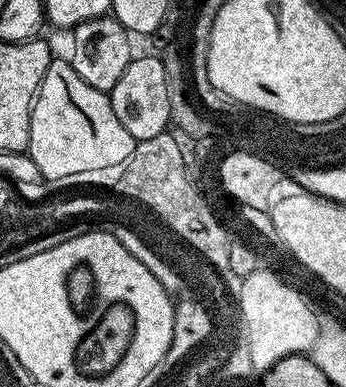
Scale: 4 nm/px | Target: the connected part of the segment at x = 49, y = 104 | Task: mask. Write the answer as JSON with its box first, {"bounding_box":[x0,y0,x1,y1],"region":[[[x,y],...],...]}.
{"bounding_box":[29,59,134,183],"region":[[[55,59],[47,67],[47,75],[43,75],[43,83],[37,88],[37,98],[33,101],[33,110],[29,116],[29,148],[30,159],[43,171],[50,183],[71,179],[75,175],[101,175],[115,163],[123,163],[127,155],[131,155],[134,147],[133,136],[119,118],[109,102],[109,94],[91,87],[91,83],[83,83],[68,60]]]}

